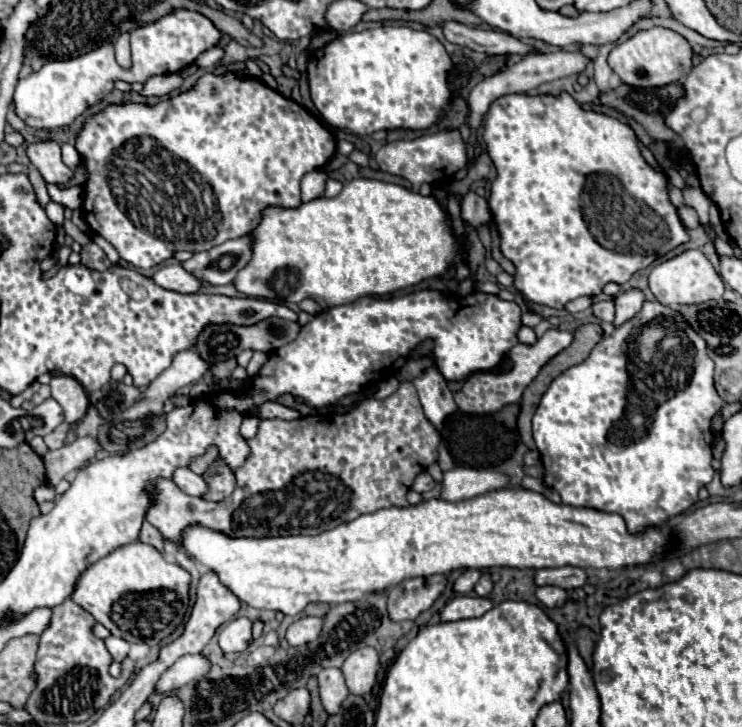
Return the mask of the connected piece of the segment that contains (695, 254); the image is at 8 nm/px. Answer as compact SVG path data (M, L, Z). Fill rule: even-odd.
M684 250L682 254L654 266L648 276L648 286L662 304L702 304L708 300L718 300L724 294L722 278L700 250Z

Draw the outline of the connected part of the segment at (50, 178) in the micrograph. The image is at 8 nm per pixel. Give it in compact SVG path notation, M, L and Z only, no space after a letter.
M46 140L46 142L34 142L26 148L30 162L40 170L40 174L44 176L46 182L52 184L66 184L72 178L72 170L62 162L60 156L60 144L56 144L54 140Z

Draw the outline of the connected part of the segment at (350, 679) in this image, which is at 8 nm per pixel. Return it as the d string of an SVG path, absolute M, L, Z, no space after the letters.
M370 646L352 652L344 666L342 672L346 676L346 686L350 694L370 694L372 686L376 684L376 674L378 674L380 662L378 662L378 652Z

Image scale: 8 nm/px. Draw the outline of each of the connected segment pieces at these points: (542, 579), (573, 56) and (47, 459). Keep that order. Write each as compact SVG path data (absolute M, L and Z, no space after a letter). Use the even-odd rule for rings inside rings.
M560 566L560 568L542 568L534 574L536 586L558 586L564 590L584 586L588 574L578 566Z
M554 52L554 54L528 54L524 56L520 62L506 66L502 72L482 78L468 94L468 106L470 106L470 114L466 118L470 128L478 128L482 124L482 116L486 114L490 102L494 102L496 98L504 96L504 94L514 94L514 92L526 92L532 90L544 82L556 80L556 78L564 78L564 76L576 76L584 70L588 58L582 56L580 52Z
M76 438L58 450L48 450L42 456L48 484L56 486L68 472L82 468L98 450L96 438Z

